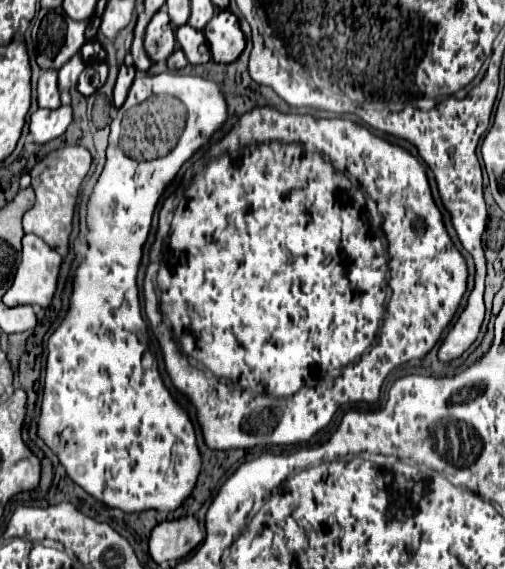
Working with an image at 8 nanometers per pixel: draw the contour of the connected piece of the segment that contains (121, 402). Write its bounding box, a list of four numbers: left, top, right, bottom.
[38,74,226,512]

